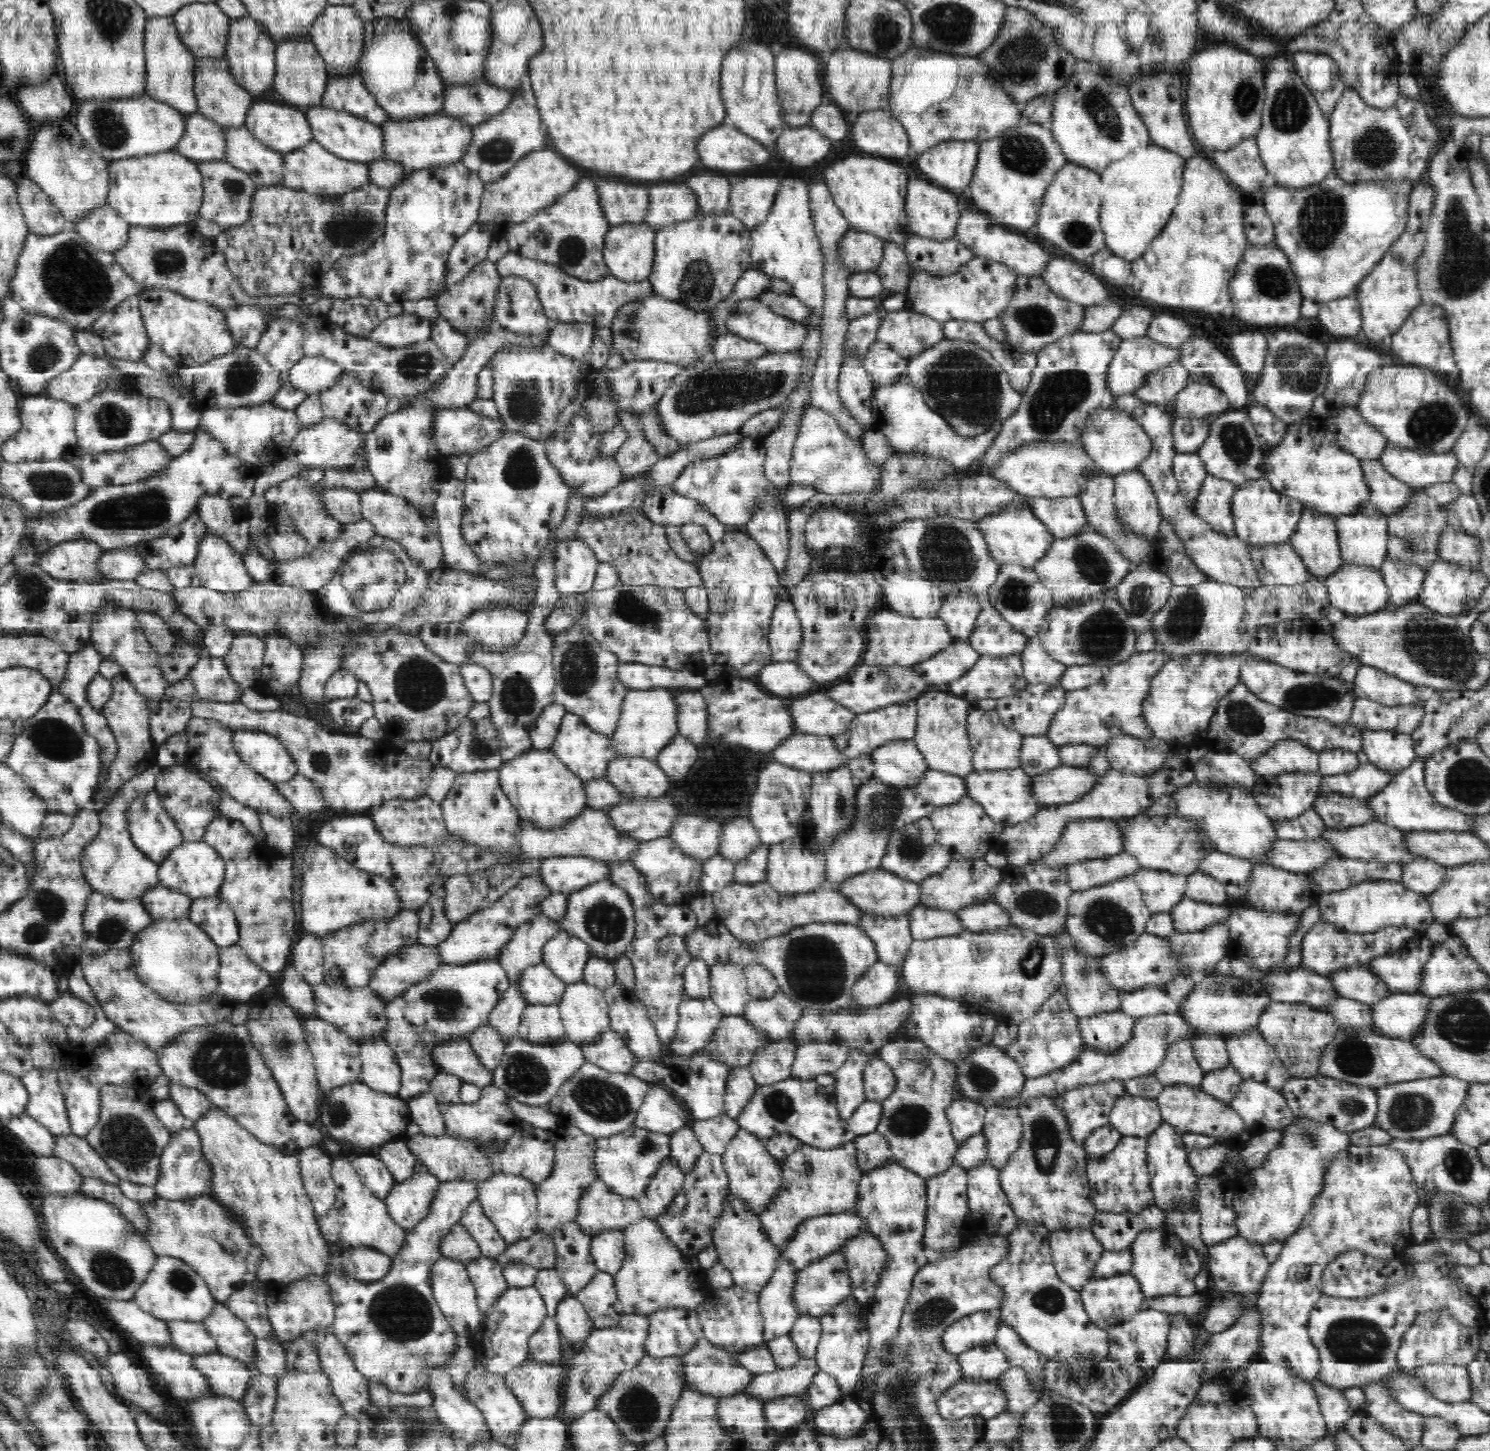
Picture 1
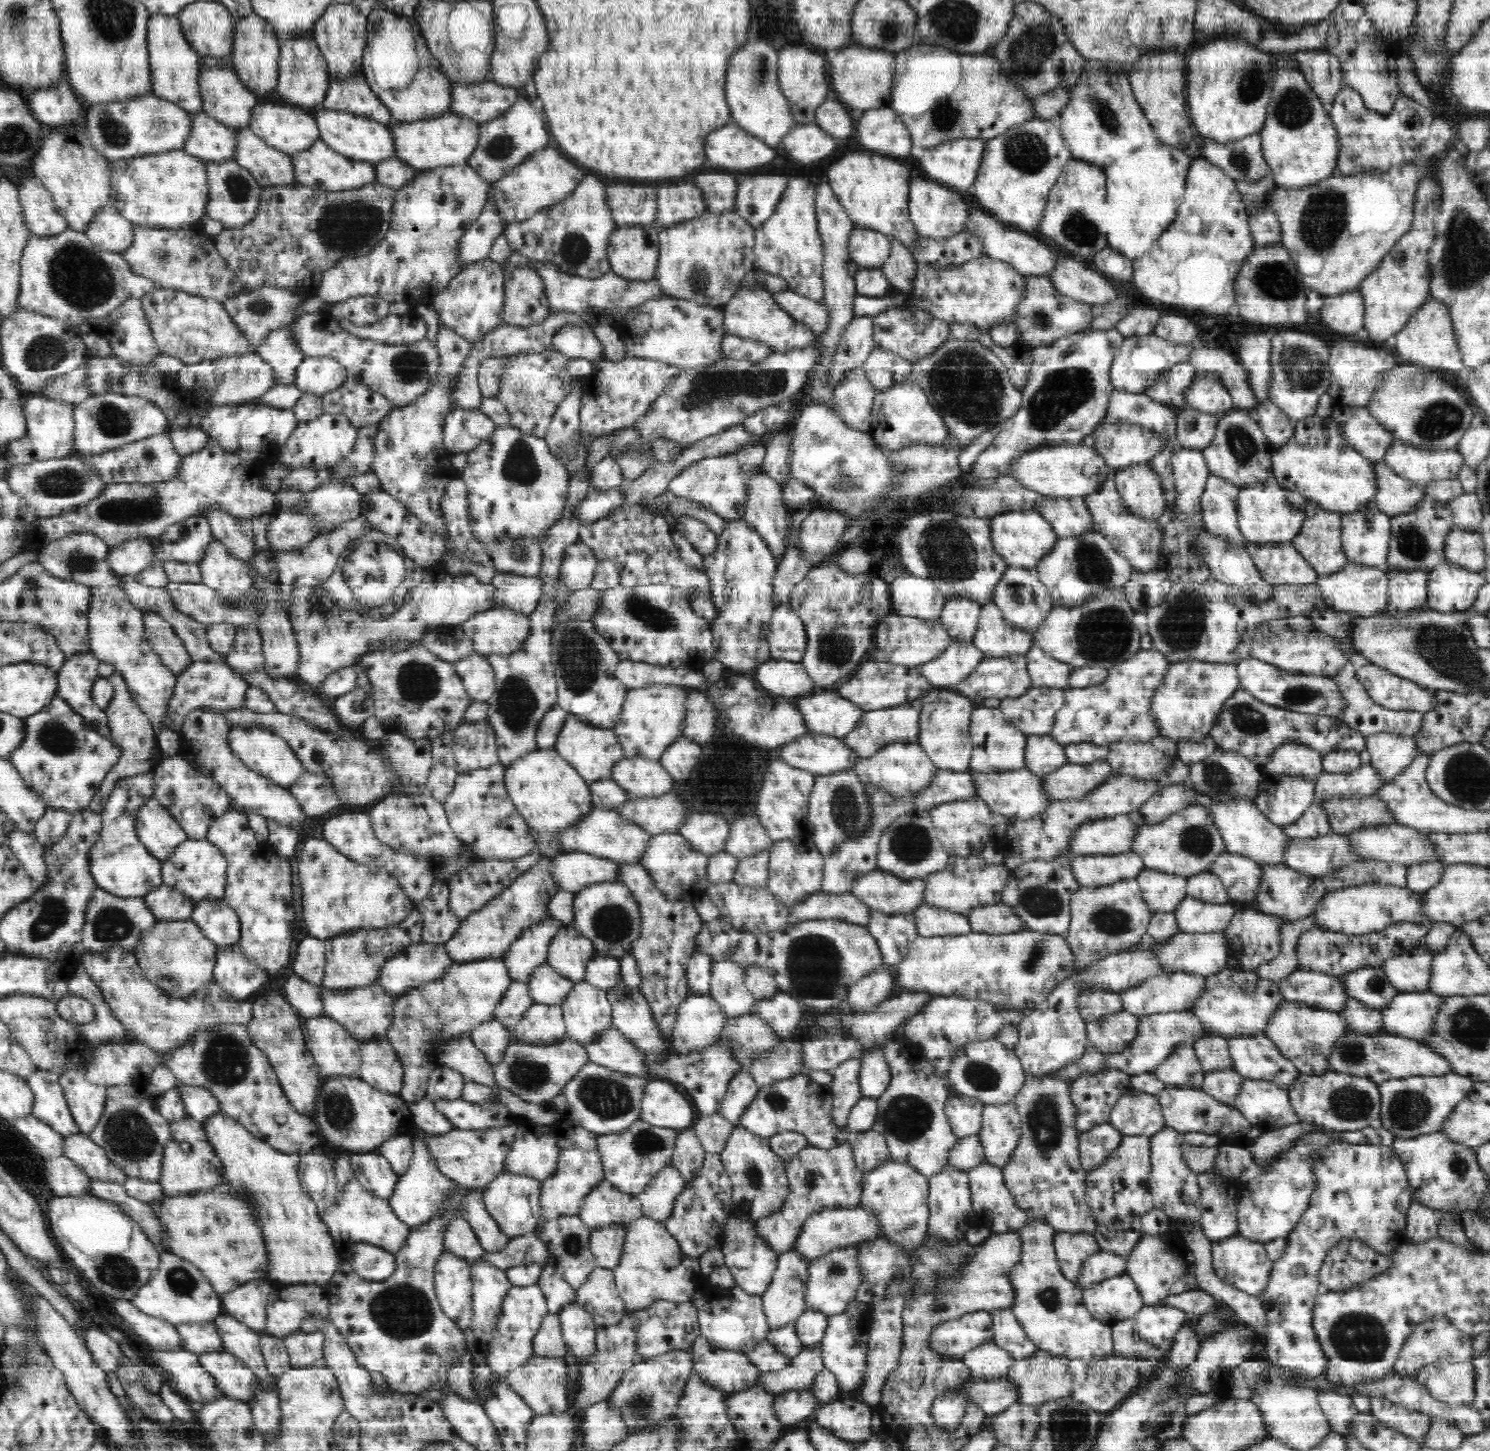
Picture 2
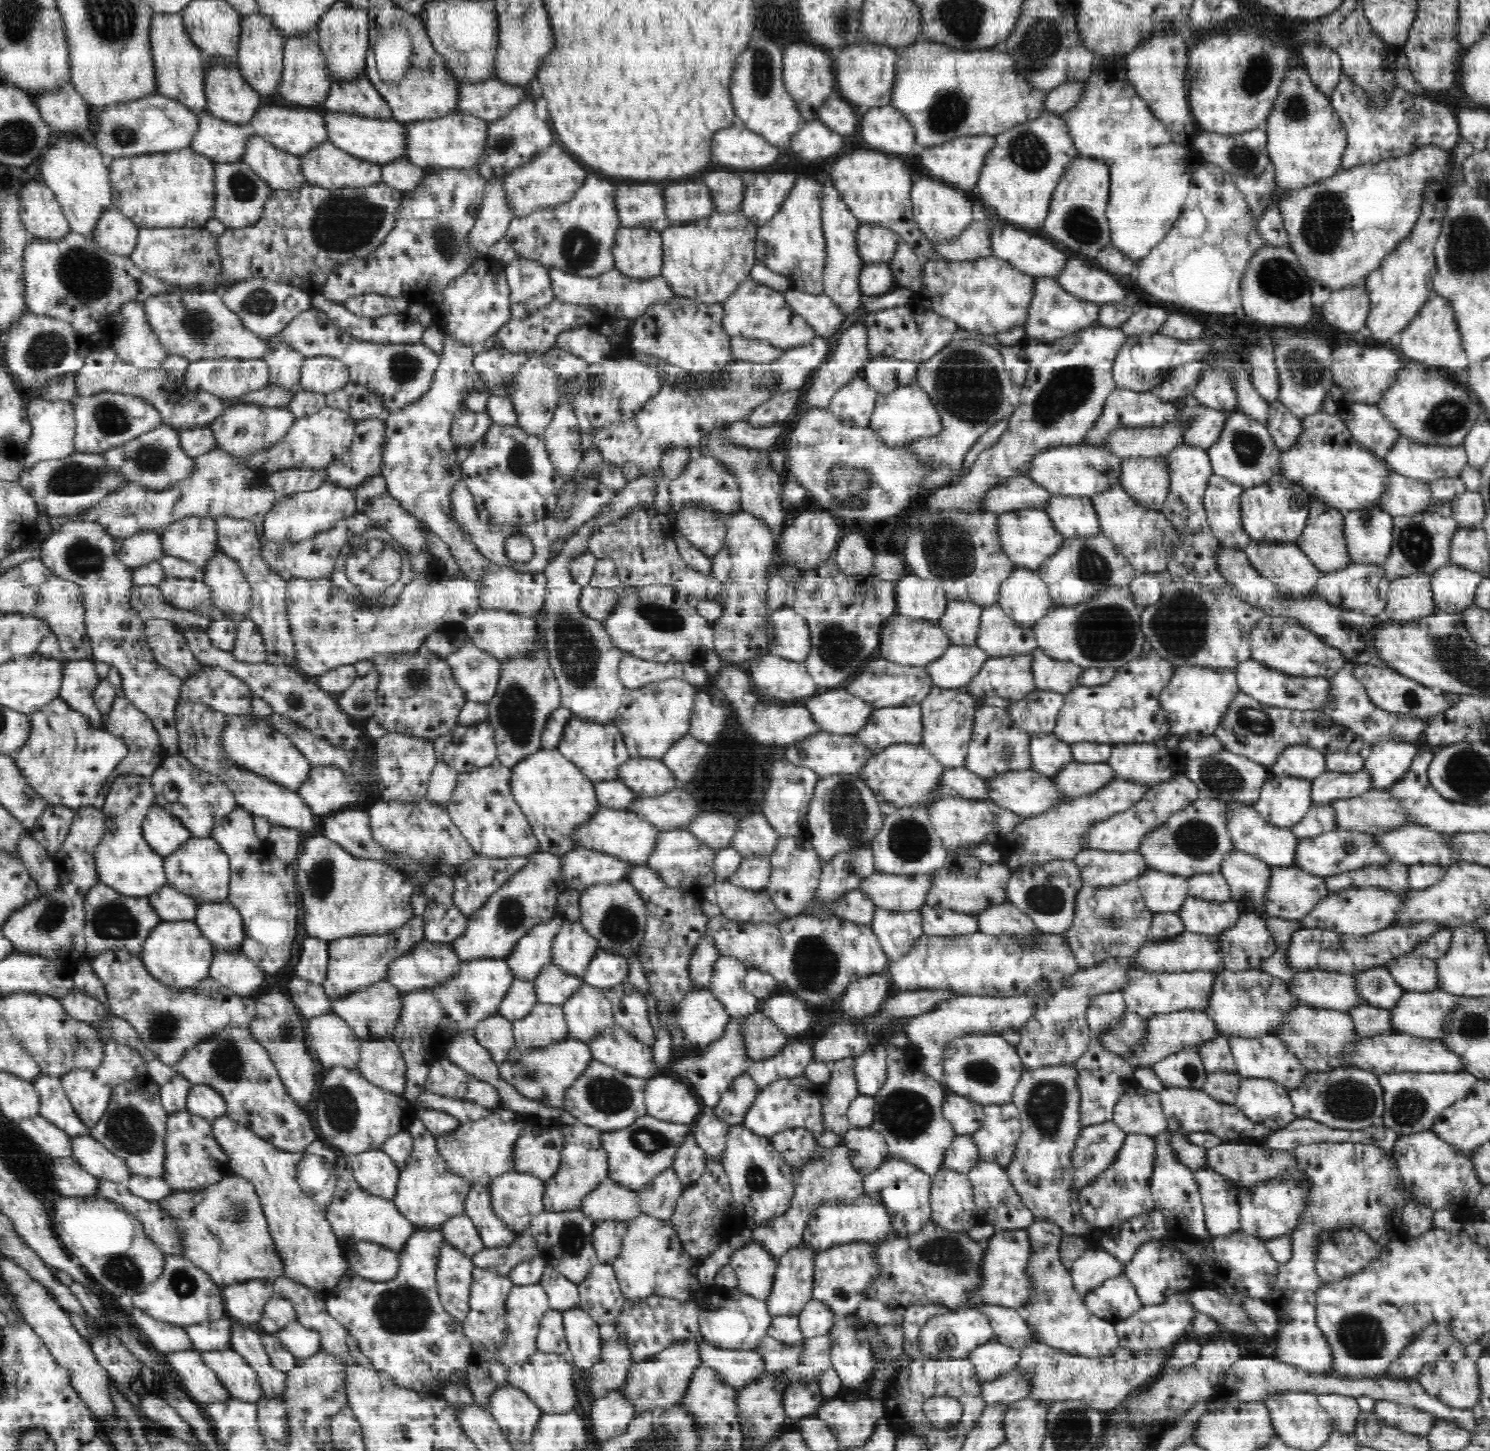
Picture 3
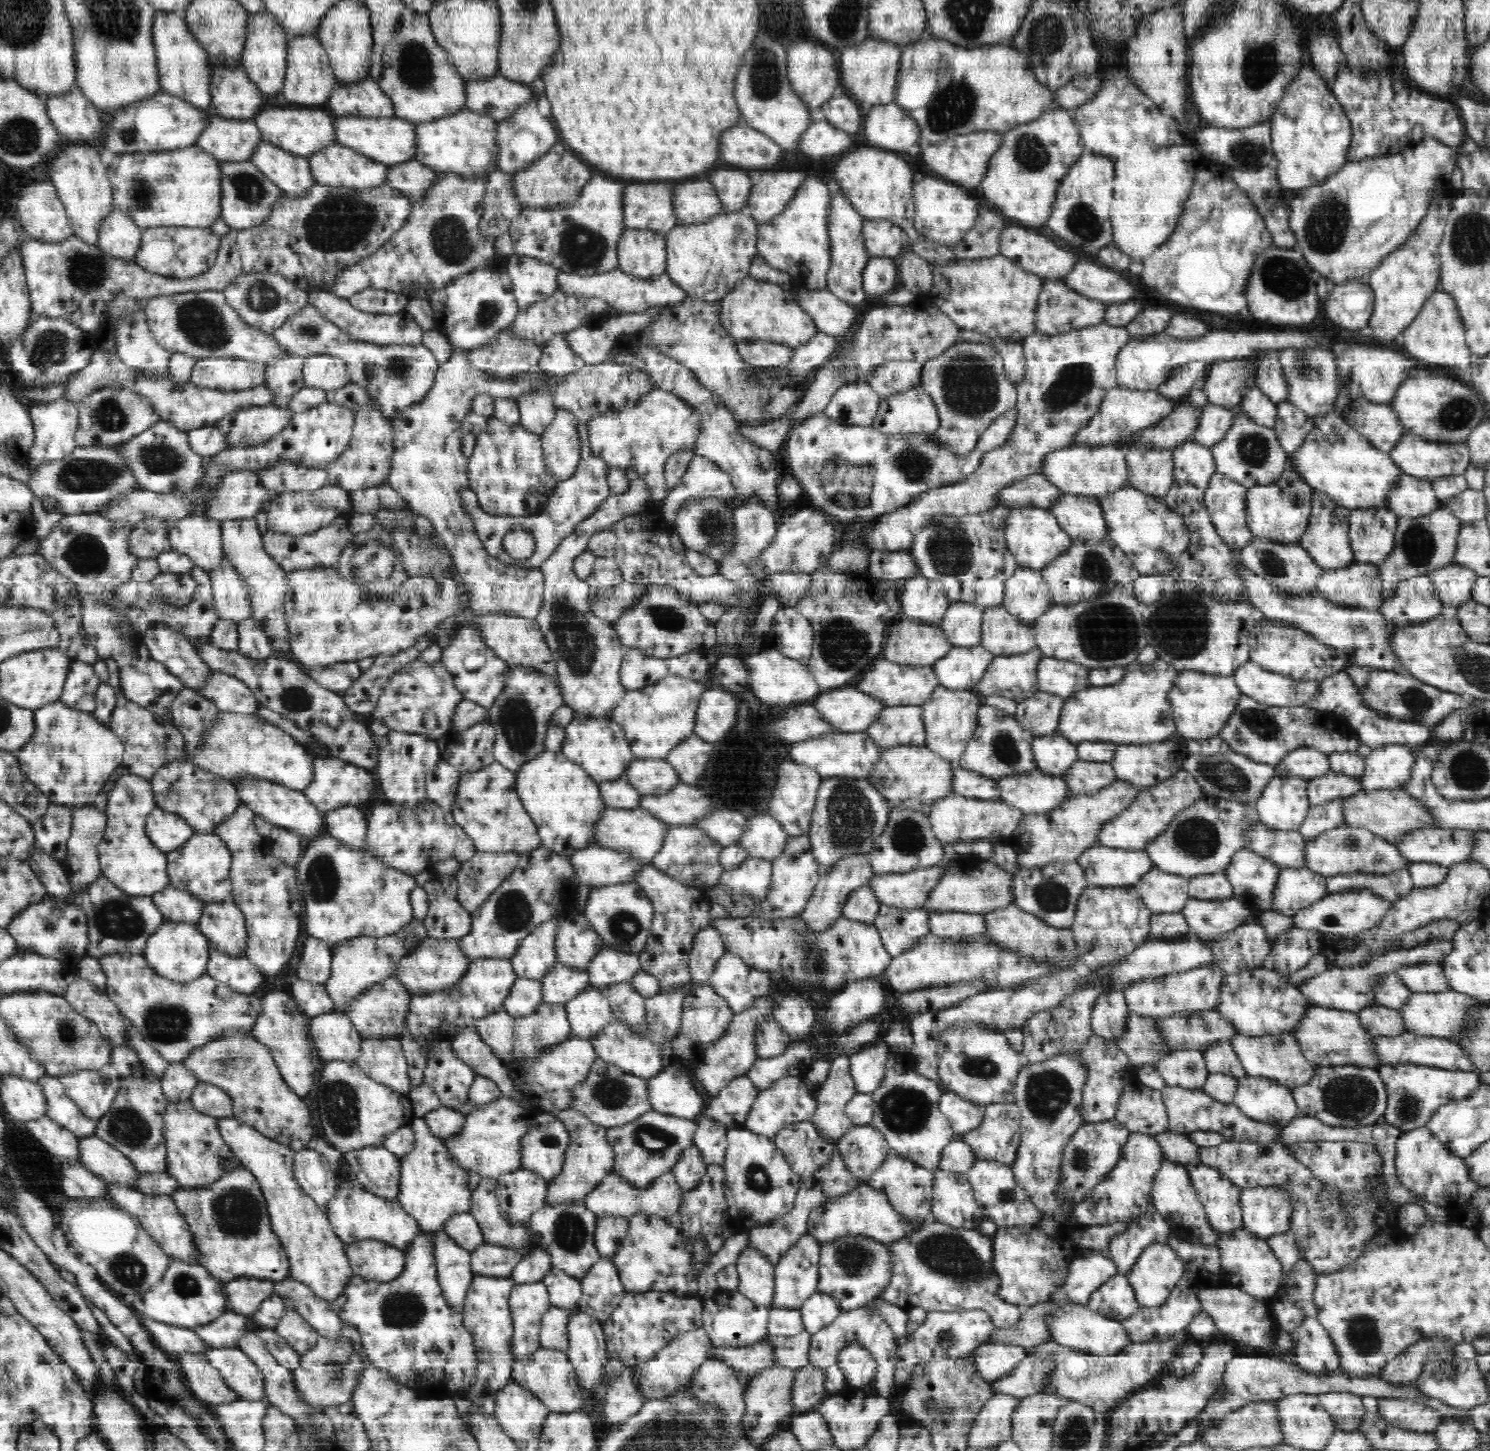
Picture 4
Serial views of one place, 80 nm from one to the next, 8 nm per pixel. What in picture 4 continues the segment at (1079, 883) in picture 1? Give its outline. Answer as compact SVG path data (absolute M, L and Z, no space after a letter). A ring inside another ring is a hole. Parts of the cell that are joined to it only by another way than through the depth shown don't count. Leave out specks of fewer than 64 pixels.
M1099 845L1086 849L1077 863L1083 868L1087 884L1092 887L1129 887L1154 868L1142 850L1107 848Z

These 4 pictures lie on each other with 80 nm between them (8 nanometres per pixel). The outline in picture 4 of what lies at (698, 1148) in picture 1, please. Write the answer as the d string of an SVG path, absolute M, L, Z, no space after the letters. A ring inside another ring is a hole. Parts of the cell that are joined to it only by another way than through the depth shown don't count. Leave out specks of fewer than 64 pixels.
M696 1145L682 1151L678 1162L672 1167L672 1172L682 1192L696 1188L706 1171L707 1164L702 1159L702 1153Z

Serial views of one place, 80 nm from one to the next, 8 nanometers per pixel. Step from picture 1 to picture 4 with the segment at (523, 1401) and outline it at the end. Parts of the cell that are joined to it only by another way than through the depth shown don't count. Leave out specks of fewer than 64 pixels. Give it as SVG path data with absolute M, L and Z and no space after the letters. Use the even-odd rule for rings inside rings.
M538 1348L536 1352L515 1359L511 1370L512 1381L526 1388L550 1413L567 1413L580 1411L584 1407L586 1395L581 1393L577 1379L576 1369L562 1350L550 1350L549 1348Z

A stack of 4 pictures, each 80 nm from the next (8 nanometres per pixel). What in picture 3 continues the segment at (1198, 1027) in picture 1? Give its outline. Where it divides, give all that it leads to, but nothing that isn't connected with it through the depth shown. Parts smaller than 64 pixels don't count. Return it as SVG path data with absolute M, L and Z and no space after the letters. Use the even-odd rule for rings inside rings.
M1224 969L1216 974L1208 1006L1203 1010L1213 1021L1217 1031L1224 1037L1246 1038L1275 1034L1285 1016L1300 1004L1290 994L1286 983L1261 969L1230 971Z

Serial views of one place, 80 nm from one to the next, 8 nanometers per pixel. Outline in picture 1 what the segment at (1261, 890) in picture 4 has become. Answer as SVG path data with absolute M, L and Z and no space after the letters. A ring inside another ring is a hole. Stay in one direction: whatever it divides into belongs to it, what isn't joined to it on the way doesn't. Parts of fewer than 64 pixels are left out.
M1212 851L1197 866L1197 871L1213 876L1226 889L1227 897L1245 899L1254 863L1248 859Z

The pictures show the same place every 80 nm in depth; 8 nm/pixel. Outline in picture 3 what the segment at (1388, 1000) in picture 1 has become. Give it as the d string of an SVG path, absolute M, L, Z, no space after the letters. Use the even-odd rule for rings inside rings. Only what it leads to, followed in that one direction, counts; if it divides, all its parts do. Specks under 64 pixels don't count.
M1440 989L1428 992L1406 991L1391 1012L1396 1033L1406 1033L1420 1039L1440 1039L1450 1013L1457 1007L1459 995Z

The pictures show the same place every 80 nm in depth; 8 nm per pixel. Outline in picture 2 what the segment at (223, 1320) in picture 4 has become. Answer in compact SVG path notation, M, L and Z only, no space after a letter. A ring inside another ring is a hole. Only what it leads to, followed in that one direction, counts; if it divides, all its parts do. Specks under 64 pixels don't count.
M214 1322L188 1323L176 1325L181 1338L181 1348L194 1354L222 1351L222 1341Z

